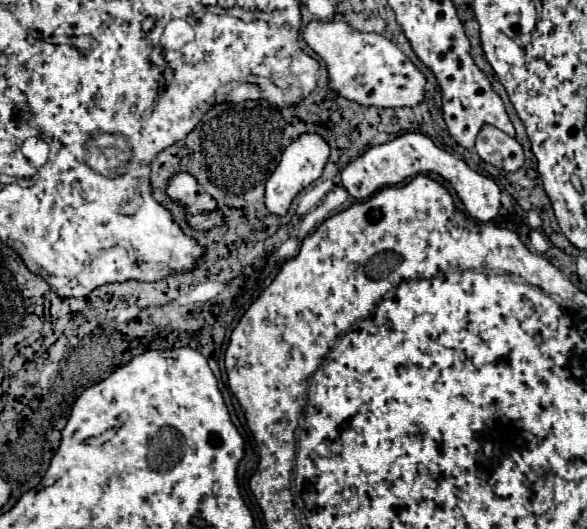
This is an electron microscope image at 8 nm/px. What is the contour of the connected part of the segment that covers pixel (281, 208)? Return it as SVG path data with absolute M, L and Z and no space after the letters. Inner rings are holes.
M304 133L302 137L298 137L282 153L280 165L276 167L276 171L266 181L266 209L270 213L274 213L274 215L286 215L292 199L322 175L322 169L324 169L324 165L328 161L328 155L330 155L330 147L322 137L318 137L314 133Z

